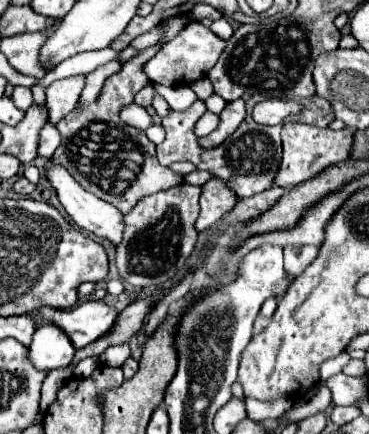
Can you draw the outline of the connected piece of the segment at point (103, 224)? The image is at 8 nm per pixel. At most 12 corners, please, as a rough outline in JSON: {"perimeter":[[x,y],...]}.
{"perimeter":[[48,159],[48,179],[80,229],[116,245],[124,215]]}

